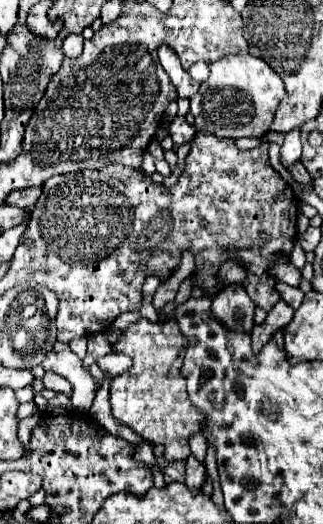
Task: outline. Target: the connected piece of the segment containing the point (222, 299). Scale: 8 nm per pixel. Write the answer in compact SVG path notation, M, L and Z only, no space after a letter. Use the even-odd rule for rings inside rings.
M240 282L230 284L212 298L212 314L234 330L252 330L254 308L256 304L250 300Z

